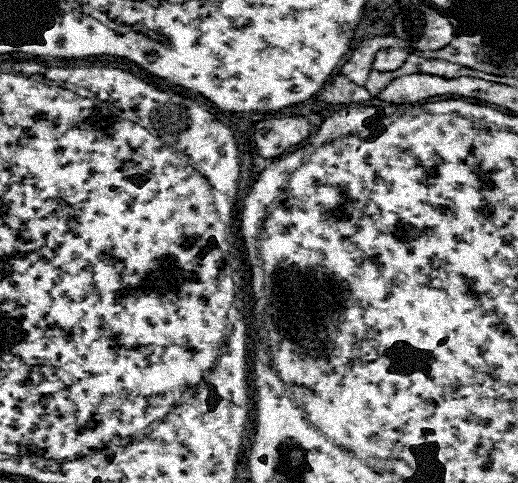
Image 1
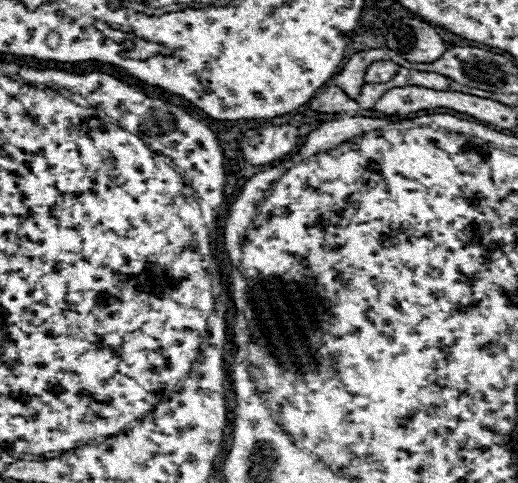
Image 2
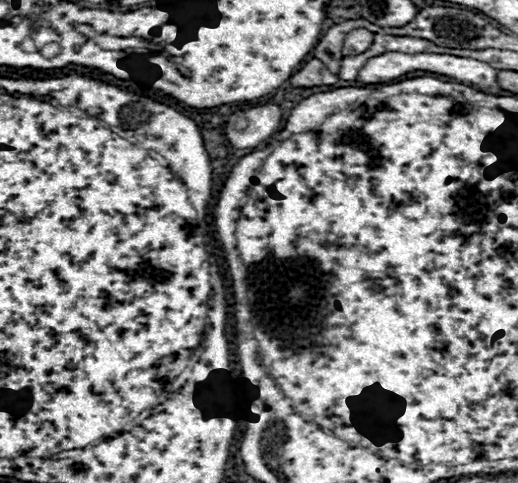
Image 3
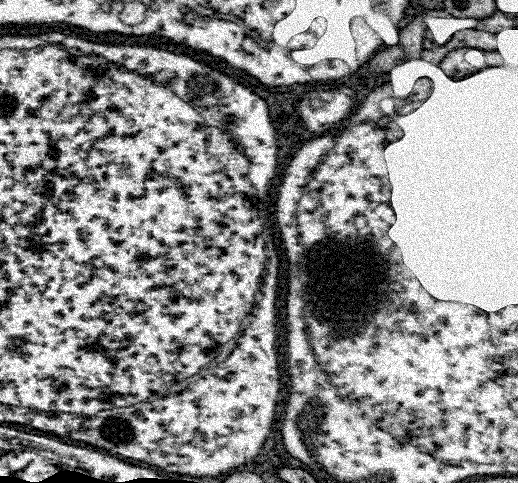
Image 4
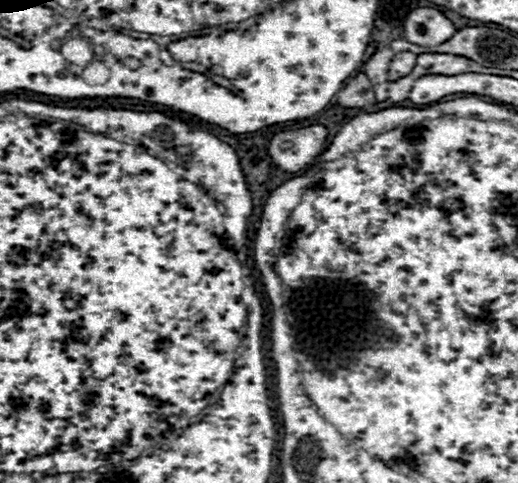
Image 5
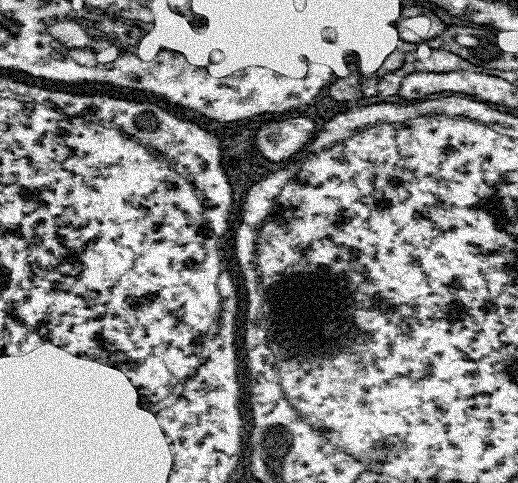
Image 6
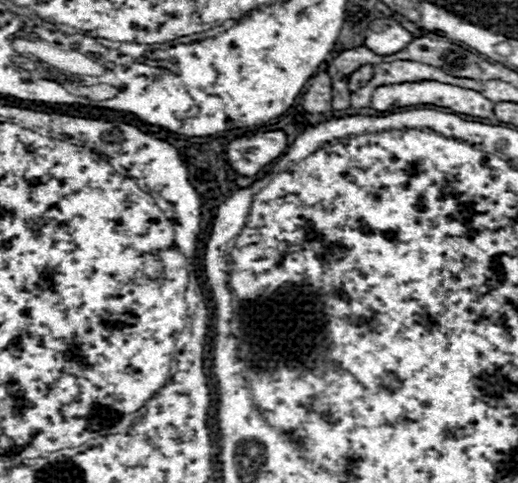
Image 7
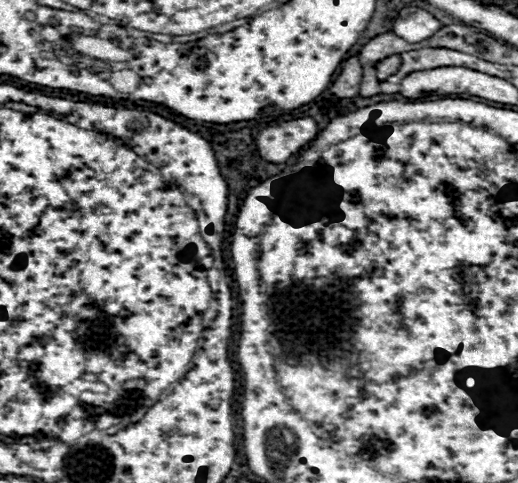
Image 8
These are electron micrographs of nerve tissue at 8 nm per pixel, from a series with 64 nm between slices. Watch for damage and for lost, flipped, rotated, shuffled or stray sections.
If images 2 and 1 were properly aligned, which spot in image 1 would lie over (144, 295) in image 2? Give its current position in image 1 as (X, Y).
(162, 292)

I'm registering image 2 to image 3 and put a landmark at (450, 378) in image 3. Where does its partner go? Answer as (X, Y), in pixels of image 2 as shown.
(440, 415)

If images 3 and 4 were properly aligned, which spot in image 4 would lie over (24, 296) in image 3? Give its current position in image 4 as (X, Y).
(80, 254)

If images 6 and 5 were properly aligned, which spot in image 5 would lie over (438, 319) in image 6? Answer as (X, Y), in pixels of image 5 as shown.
(462, 320)

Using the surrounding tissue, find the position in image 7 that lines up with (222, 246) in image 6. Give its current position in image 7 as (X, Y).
(194, 259)

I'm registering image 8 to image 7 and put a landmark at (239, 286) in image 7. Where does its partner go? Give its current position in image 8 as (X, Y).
(267, 273)

